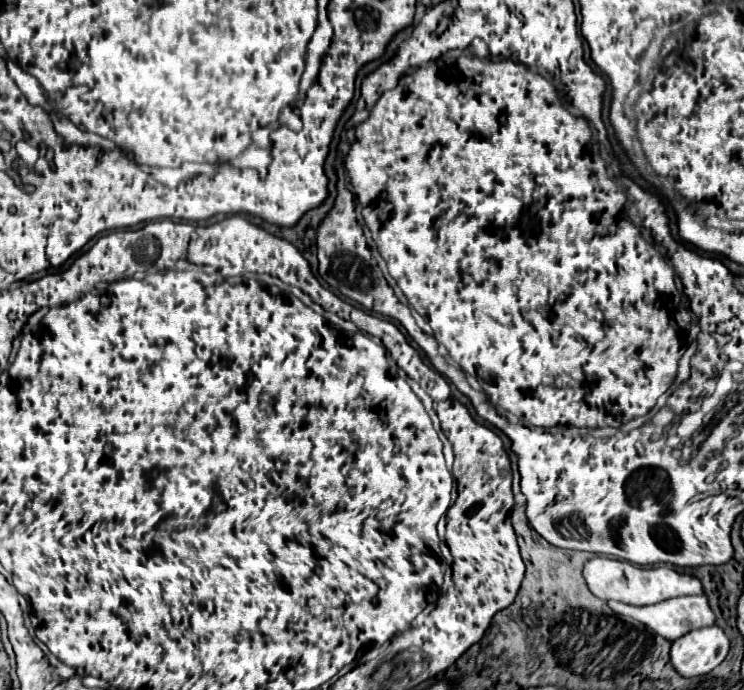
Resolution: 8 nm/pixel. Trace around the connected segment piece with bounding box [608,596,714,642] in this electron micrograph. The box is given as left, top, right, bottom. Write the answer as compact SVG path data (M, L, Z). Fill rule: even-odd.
M704 596L672 598L650 606L630 606L622 602L608 602L608 606L616 614L630 616L646 624L648 628L652 628L670 642L690 630L714 624L714 614Z

